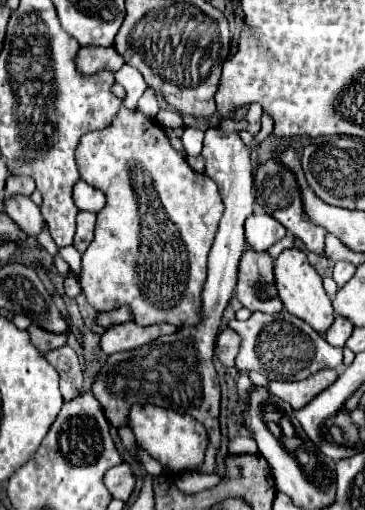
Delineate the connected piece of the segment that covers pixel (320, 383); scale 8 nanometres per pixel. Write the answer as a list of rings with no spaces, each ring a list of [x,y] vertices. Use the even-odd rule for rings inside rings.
[[[320,370],[300,382],[270,382],[264,388],[268,390],[268,394],[288,402],[294,410],[300,410],[300,406],[306,406],[314,396],[326,390],[336,378],[338,378],[336,370]]]

